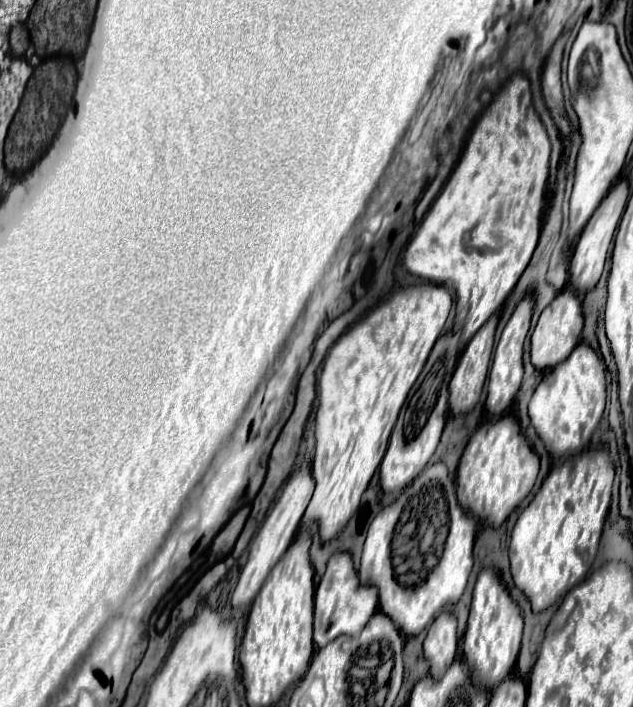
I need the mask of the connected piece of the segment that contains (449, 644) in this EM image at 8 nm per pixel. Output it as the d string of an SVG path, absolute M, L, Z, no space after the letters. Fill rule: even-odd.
M443 613L435 619L435 623L431 623L423 643L423 655L429 663L429 675L433 679L439 681L445 675L457 657L457 647L457 619L453 613Z

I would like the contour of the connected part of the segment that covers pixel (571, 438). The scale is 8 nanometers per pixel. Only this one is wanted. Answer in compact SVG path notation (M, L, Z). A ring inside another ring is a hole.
M579 343L569 359L559 363L559 367L553 367L549 371L549 377L543 377L531 397L529 419L531 427L537 431L545 449L555 461L575 457L587 447L593 431L603 417L605 399L605 369L597 353L587 343Z

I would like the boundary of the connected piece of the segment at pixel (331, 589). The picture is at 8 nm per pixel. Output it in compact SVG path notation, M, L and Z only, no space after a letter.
M339 553L329 559L327 571L315 591L315 647L321 649L339 635L357 635L363 631L371 615L377 611L375 587L359 587L357 573L349 553Z

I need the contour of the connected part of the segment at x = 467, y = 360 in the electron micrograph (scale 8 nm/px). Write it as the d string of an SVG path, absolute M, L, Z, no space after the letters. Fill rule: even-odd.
M493 315L471 339L467 349L463 351L453 379L449 383L449 411L453 415L463 415L471 411L481 393L487 379L487 369L491 363L495 329L497 329L497 315Z

